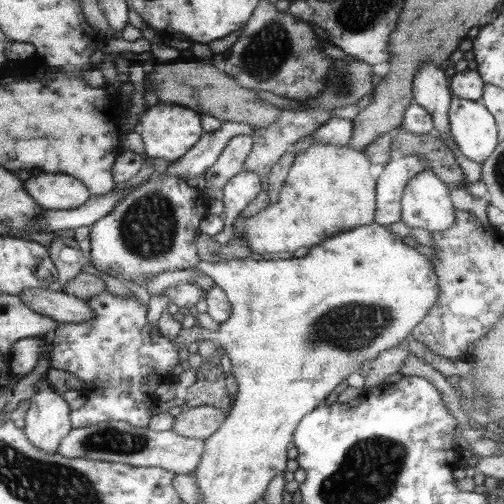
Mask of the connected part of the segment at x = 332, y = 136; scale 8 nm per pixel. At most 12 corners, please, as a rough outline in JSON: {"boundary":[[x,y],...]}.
{"boundary":[[332,118],[316,133],[300,139],[295,152],[313,142],[350,145],[352,120]]}

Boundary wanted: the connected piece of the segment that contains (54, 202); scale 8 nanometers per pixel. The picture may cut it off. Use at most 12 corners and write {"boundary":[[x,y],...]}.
{"boundary":[[67,173],[24,181],[44,209],[82,207],[91,190]]}

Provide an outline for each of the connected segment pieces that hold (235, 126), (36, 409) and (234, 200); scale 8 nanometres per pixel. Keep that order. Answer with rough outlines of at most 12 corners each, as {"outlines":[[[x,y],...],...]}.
{"outlines":[[[221,122],[162,175],[200,176],[212,167],[229,140],[255,128]],[[40,379],[24,432],[42,451],[58,452],[73,429],[68,400]],[[246,170],[222,188],[221,245],[235,234],[234,222],[262,190],[260,174]]]}

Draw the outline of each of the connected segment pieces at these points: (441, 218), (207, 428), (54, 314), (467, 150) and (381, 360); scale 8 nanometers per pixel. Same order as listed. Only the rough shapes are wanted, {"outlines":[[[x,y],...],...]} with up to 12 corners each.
{"outlines":[[[434,171],[404,187],[401,221],[430,233],[451,228],[456,209]],[[188,407],[174,416],[172,430],[205,441],[228,411]],[[28,288],[30,310],[60,323],[90,321],[86,300],[64,291]],[[453,96],[450,134],[481,165],[499,147],[494,116]],[[403,343],[371,360],[365,388],[376,387],[400,371],[410,355]]]}

